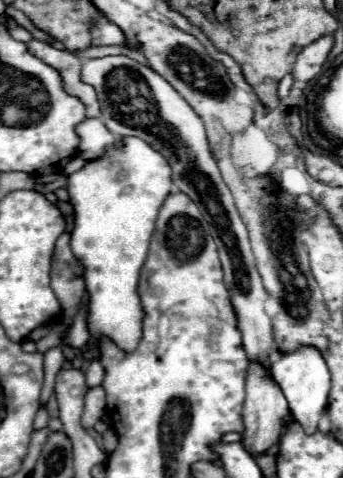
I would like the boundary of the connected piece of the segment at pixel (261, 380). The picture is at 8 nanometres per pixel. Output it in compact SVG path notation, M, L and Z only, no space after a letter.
M257 363L249 365L247 371L247 399L243 407L243 433L241 433L241 443L251 451L251 457L261 457L265 455L273 445L279 443L283 427L285 427L285 417L289 415L287 401L281 393L281 389L275 385L271 375Z

